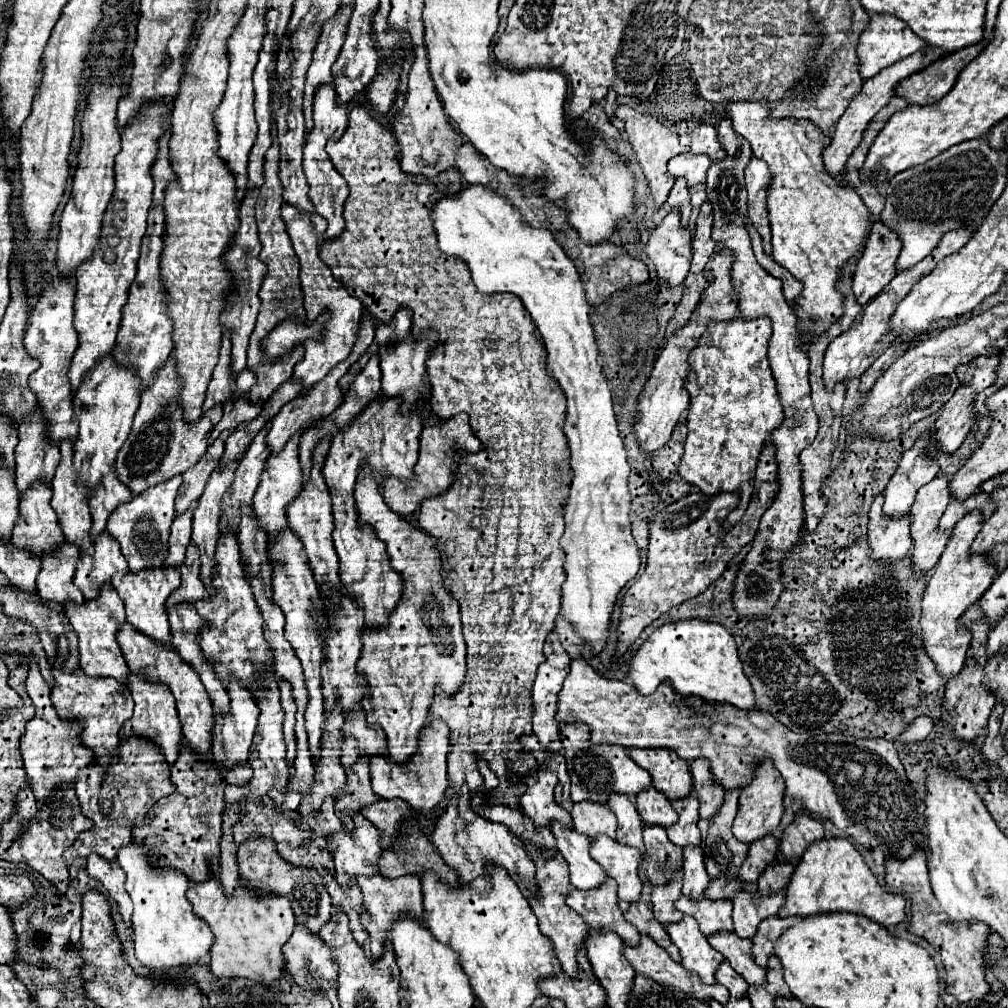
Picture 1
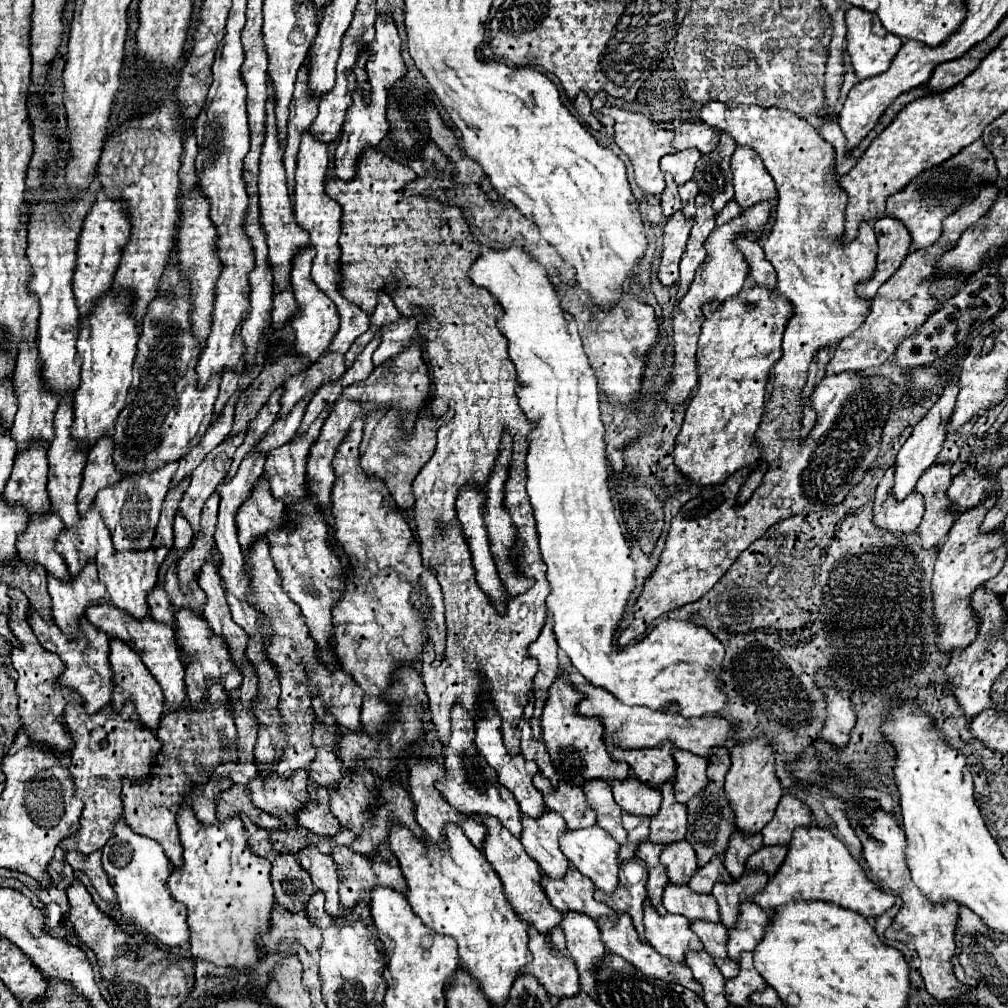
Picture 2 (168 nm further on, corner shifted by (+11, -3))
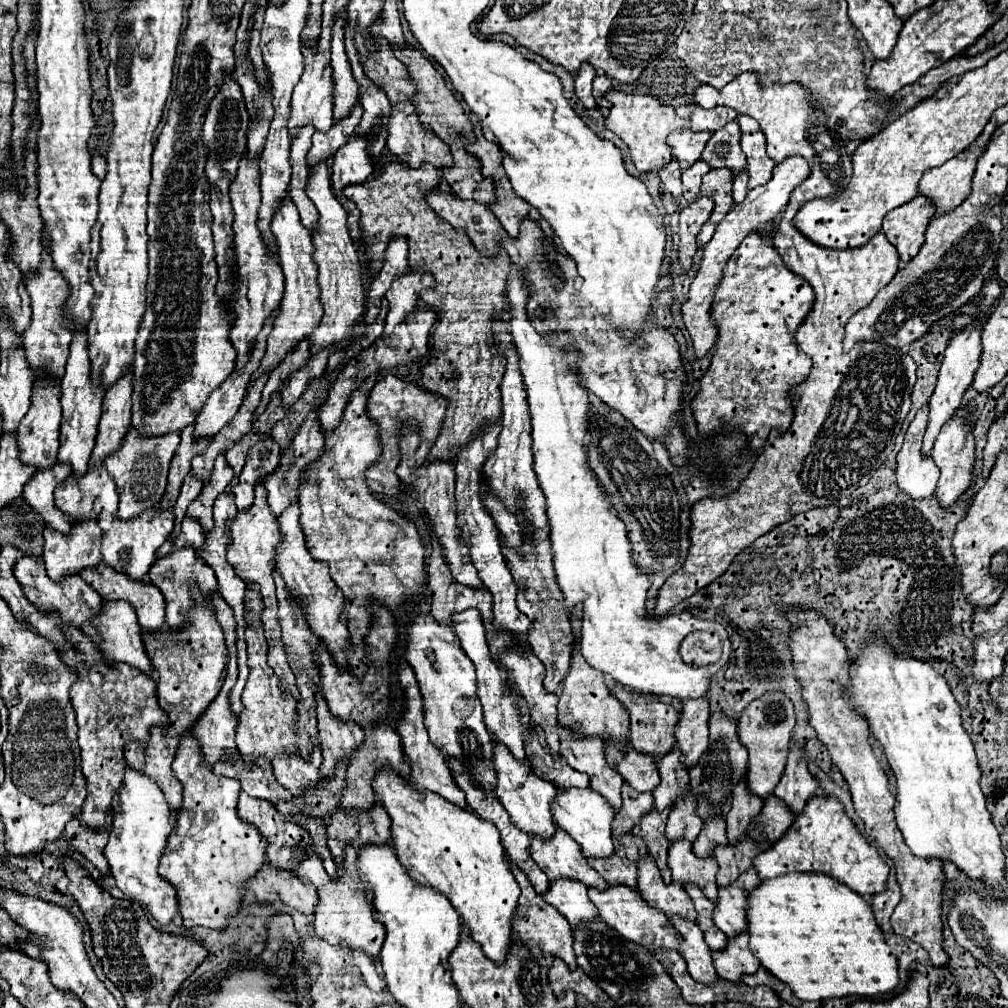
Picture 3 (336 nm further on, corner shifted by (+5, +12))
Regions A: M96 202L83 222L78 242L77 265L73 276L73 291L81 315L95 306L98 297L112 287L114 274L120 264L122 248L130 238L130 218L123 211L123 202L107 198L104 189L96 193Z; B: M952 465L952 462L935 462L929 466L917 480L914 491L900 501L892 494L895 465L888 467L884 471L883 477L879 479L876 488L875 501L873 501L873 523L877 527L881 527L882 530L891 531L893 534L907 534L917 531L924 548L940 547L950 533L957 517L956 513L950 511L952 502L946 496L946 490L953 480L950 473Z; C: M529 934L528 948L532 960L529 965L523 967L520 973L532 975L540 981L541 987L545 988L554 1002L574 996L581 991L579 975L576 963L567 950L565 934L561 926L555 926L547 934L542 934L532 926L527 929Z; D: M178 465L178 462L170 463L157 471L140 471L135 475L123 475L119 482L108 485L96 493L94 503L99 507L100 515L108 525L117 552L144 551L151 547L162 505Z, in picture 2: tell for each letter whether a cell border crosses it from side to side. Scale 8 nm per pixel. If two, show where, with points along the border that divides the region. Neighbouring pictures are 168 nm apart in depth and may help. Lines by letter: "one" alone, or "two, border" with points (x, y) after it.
A: one
B: two, border (914, 491), (917, 491), (922, 496), (924, 503), (924, 511), (916, 528), (917, 530)
C: one
D: one

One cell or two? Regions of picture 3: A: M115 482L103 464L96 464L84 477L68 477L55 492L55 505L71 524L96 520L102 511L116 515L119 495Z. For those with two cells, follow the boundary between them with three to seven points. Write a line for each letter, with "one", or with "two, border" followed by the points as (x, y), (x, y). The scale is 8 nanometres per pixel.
A: one

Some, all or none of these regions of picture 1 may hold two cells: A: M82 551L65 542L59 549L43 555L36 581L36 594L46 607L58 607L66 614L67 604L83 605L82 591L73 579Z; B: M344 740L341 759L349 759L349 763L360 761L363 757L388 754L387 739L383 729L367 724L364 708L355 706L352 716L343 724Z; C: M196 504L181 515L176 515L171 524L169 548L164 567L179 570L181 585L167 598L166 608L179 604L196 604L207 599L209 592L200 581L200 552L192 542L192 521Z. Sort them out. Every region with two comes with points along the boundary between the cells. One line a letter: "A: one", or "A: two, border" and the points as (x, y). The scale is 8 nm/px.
A: one
B: one
C: two, border (191, 541), (185, 549), (185, 558), (178, 569)

